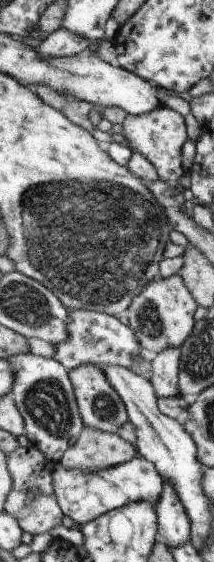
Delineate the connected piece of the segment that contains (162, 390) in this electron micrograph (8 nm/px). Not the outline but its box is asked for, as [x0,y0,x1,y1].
[152,348,182,398]

